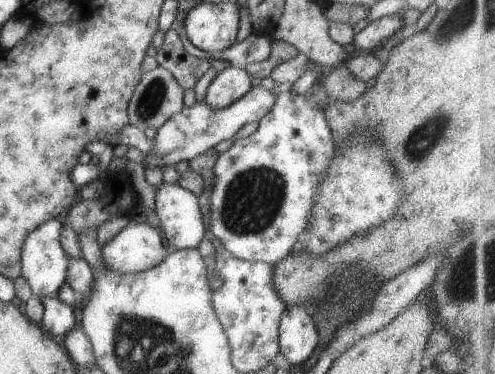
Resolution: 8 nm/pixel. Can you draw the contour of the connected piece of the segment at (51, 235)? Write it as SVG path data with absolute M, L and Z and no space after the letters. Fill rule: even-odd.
M48 220L36 226L23 242L20 252L21 277L36 298L58 298L60 286L64 286L68 270L68 258L60 245L61 221Z

